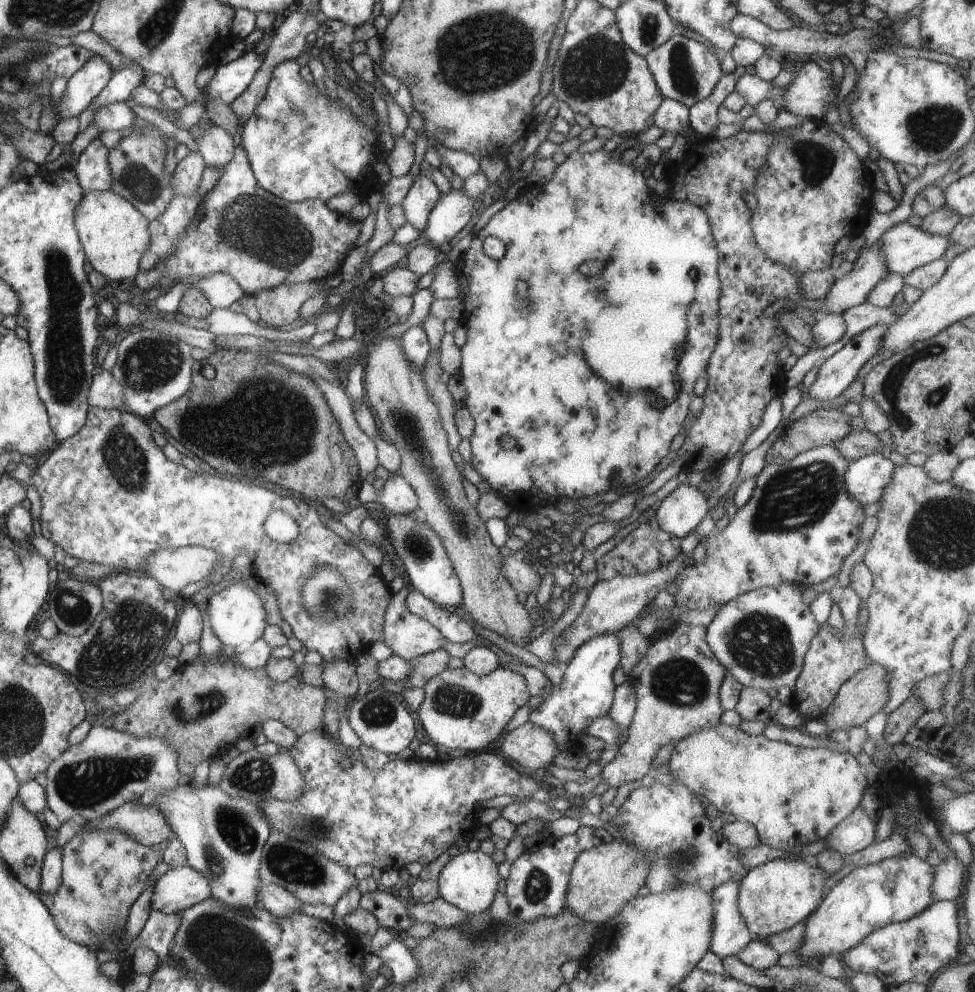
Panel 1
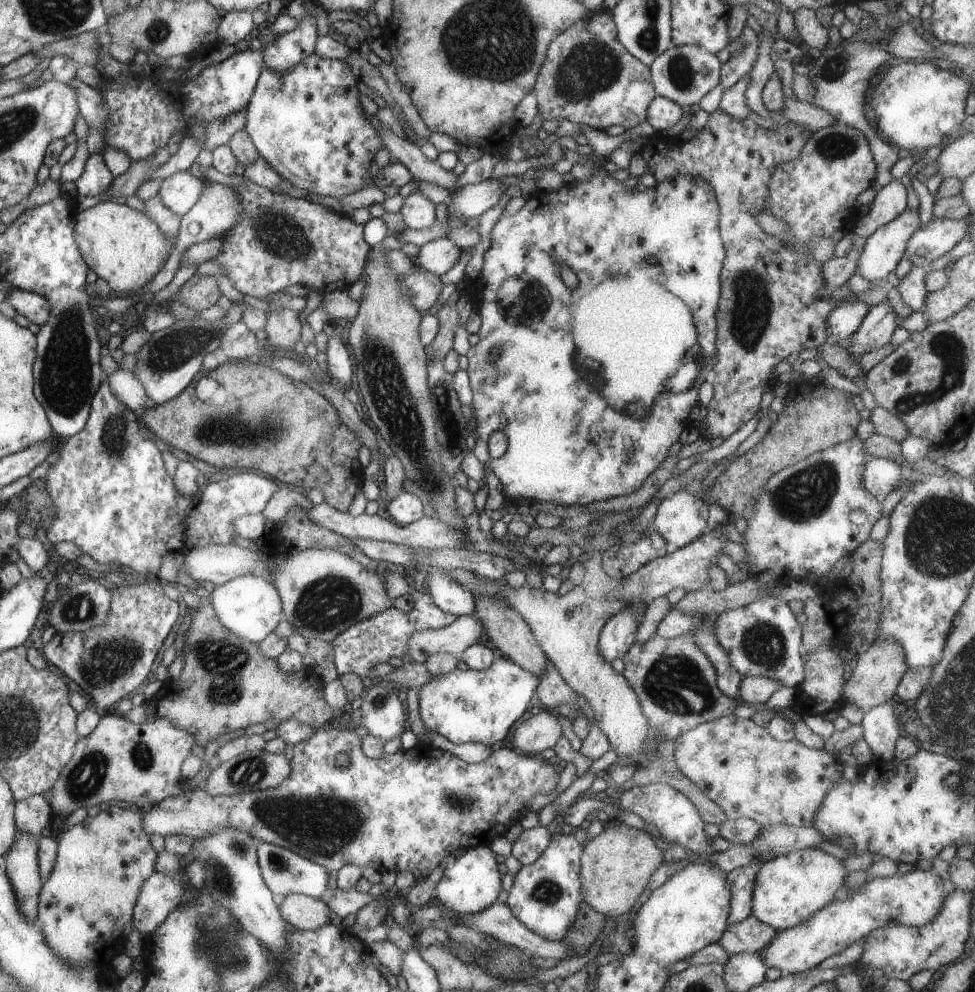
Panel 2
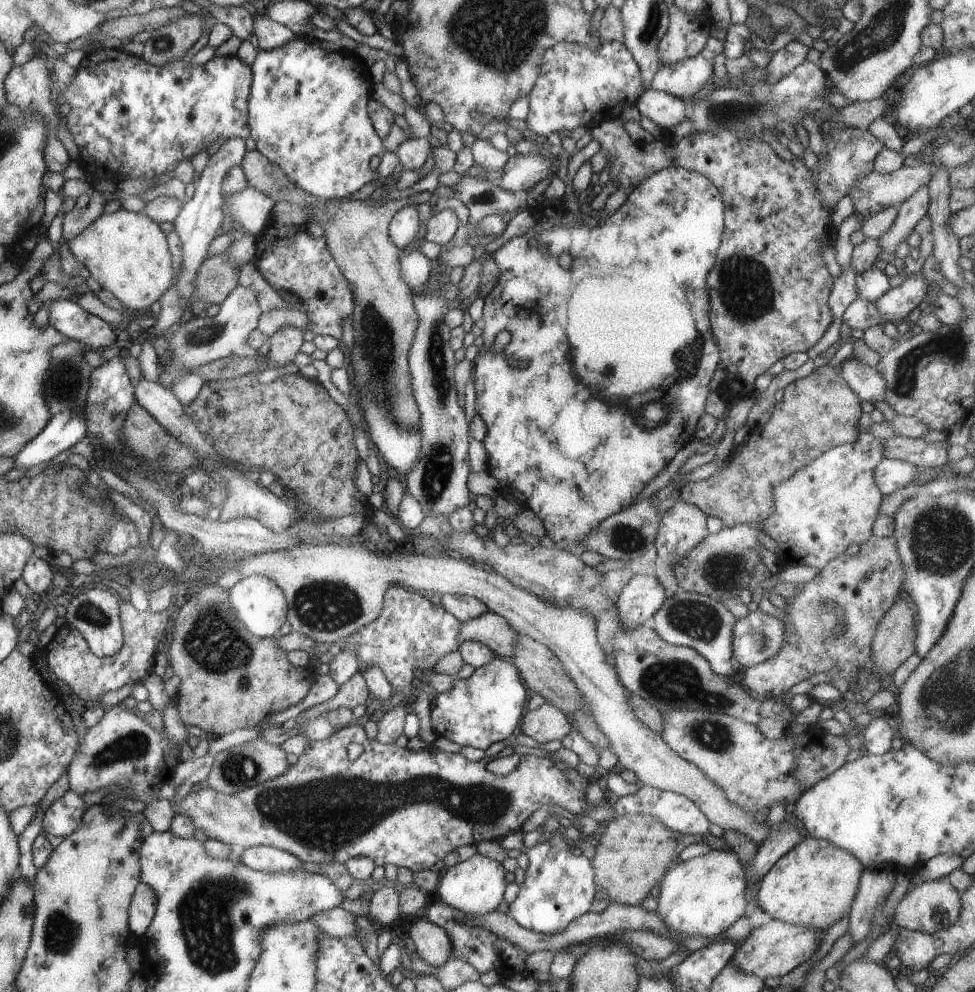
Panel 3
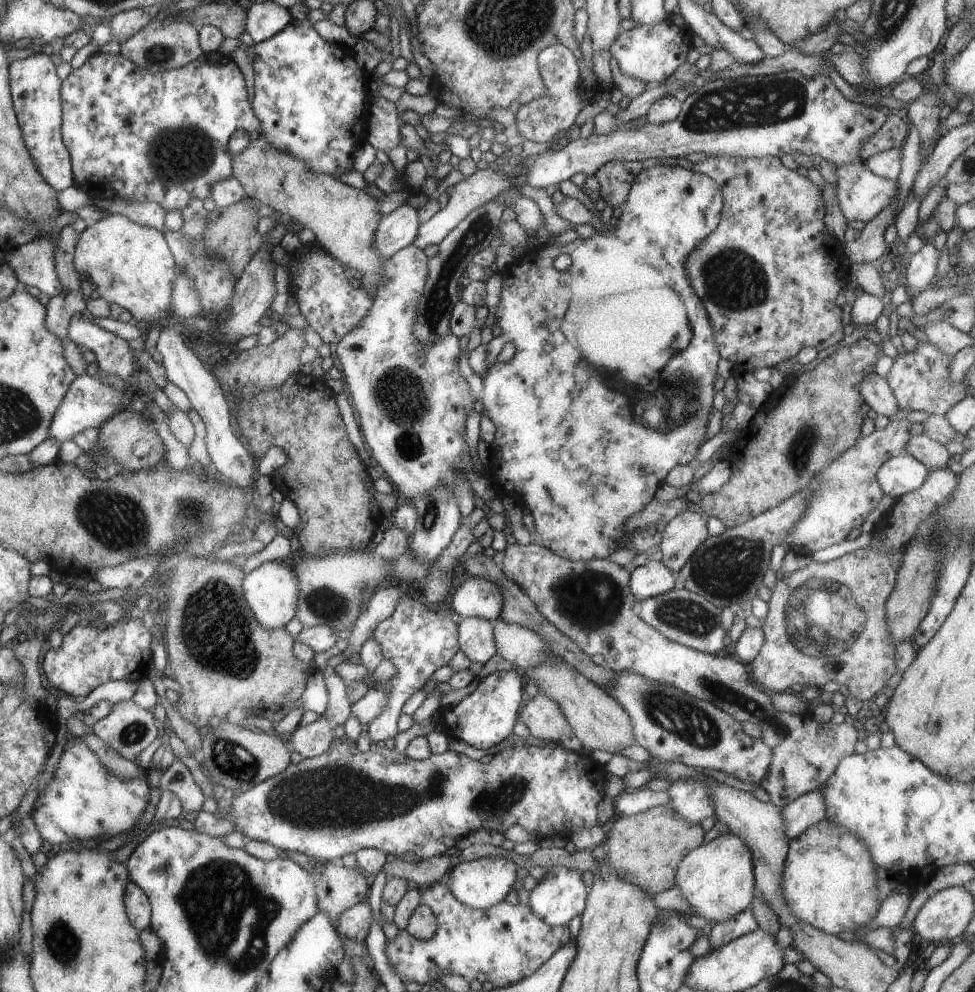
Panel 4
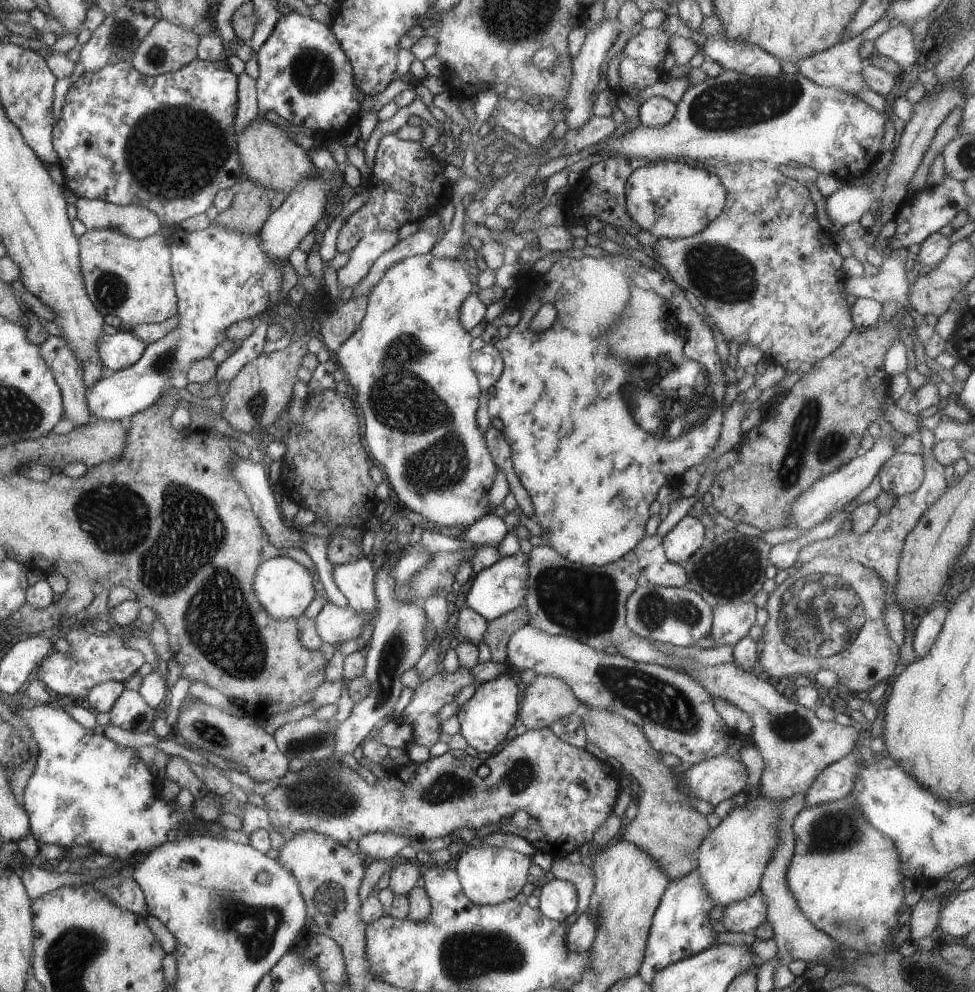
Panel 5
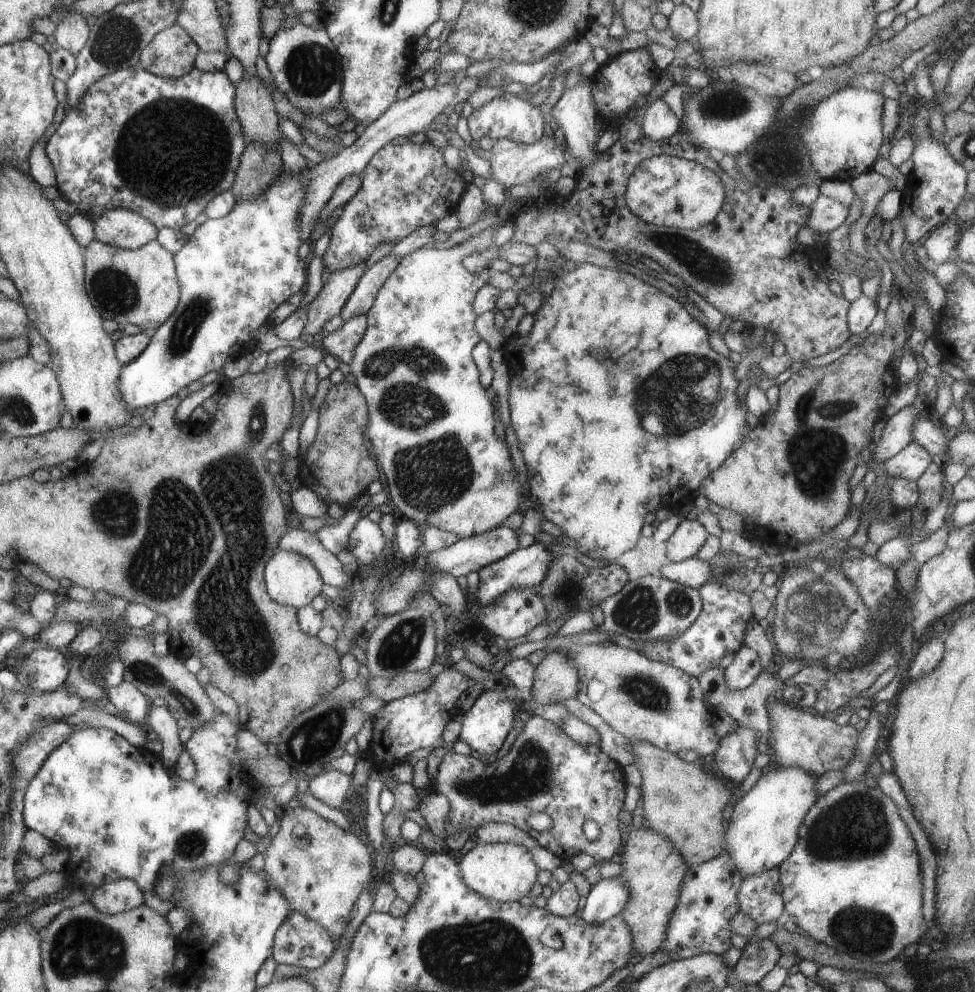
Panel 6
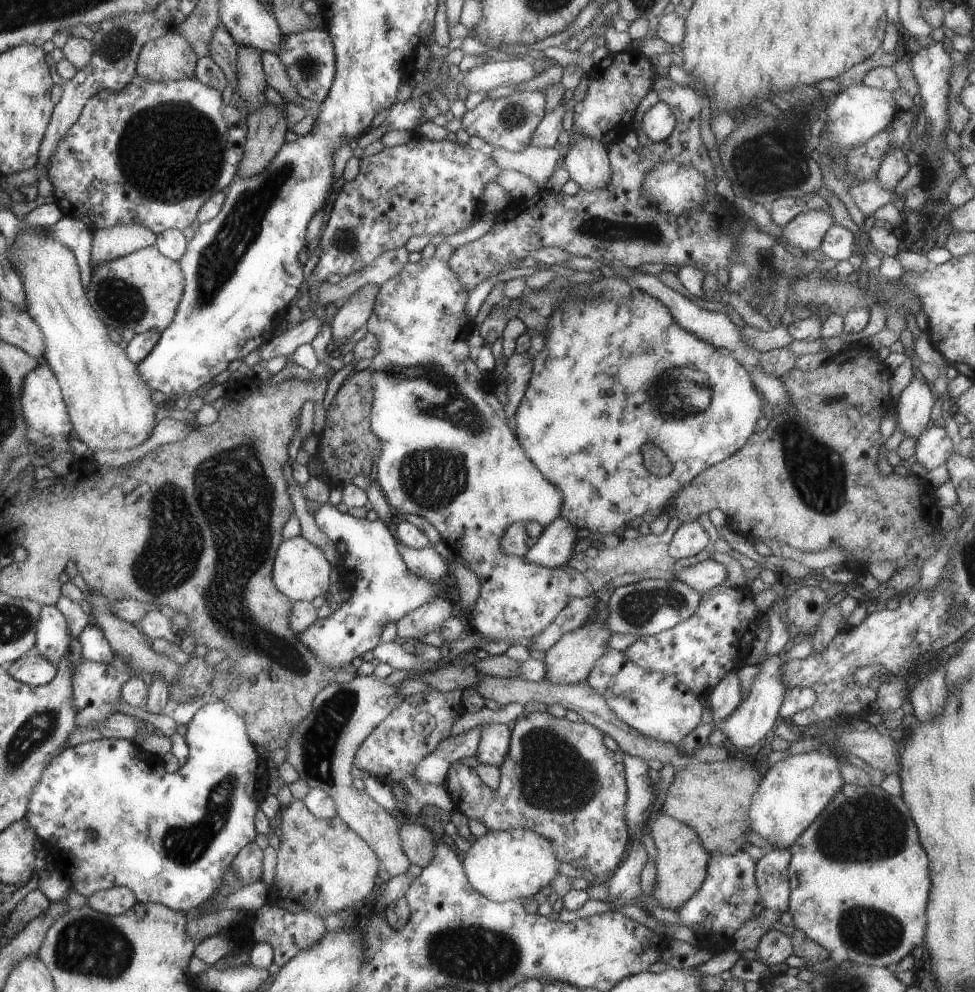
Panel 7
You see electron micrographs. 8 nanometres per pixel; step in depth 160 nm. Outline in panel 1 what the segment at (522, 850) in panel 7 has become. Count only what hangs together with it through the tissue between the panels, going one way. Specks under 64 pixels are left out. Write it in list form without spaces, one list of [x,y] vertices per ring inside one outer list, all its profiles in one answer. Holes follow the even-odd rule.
[[[473,846],[470,850],[452,857],[440,872],[437,882],[439,897],[468,915],[485,912],[497,899],[498,882],[501,879],[498,867],[490,855]]]

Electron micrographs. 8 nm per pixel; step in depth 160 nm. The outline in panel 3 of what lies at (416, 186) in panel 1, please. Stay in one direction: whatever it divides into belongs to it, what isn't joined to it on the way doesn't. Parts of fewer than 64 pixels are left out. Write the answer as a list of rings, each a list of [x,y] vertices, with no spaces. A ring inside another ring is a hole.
[[[404,205],[389,222],[388,234],[392,244],[395,244],[401,251],[412,244],[418,236],[420,220],[417,212],[418,206]]]

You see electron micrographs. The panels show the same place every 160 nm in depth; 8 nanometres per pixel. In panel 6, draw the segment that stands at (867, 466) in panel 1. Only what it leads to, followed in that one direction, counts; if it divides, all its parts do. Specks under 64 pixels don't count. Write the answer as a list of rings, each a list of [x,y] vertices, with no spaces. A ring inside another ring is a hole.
[[[913,440],[906,448],[884,462],[882,466],[894,477],[895,483],[901,484],[901,480],[896,481],[897,476],[917,480],[932,463],[931,454]]]

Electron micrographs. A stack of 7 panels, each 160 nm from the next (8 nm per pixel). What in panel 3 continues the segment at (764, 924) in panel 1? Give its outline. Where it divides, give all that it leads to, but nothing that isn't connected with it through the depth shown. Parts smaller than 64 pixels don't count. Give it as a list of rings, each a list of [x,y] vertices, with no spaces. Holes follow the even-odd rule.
[[[808,834],[763,876],[758,904],[780,922],[827,931],[838,920],[849,916],[864,869],[845,848]]]

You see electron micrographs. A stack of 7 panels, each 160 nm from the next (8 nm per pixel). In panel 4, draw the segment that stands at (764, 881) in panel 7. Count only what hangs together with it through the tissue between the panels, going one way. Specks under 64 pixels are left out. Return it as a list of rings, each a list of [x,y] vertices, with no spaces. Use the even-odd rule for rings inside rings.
[[[751,909],[744,910],[740,914],[736,914],[734,918],[728,918],[724,922],[712,924],[708,937],[710,938],[711,950],[718,950],[722,946],[726,946],[728,942],[734,942],[742,936],[751,934],[758,929],[756,918]]]

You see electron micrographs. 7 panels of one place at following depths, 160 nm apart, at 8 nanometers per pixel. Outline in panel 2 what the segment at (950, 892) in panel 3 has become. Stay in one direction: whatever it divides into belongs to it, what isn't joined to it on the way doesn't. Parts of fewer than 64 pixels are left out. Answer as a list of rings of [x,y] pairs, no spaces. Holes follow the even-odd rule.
[[[915,869],[901,876],[898,872],[887,878],[869,876],[864,886],[851,891],[855,893],[852,898],[840,895],[806,922],[776,933],[761,952],[758,952],[765,965],[768,968],[778,968],[784,976],[806,972],[828,957],[843,951],[856,940],[867,936],[874,929],[888,926],[890,923],[921,927],[932,922],[943,908],[948,894],[947,883],[935,870]]]

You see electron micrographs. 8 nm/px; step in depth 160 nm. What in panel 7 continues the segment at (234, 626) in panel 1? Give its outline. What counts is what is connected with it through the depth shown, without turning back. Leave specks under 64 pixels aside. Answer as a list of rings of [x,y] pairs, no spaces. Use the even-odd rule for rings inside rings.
[[[302,535],[284,539],[276,553],[272,572],[276,586],[289,599],[308,602],[318,596],[324,597],[324,594],[330,590],[330,574],[332,574],[332,564],[326,560],[324,552]]]

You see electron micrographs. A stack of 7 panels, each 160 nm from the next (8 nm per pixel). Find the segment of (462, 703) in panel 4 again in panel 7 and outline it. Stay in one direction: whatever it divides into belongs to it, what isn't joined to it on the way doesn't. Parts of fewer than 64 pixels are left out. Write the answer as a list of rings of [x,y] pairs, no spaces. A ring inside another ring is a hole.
[[[484,724],[475,757],[479,763],[499,767],[506,760],[510,741],[511,729],[508,725]]]

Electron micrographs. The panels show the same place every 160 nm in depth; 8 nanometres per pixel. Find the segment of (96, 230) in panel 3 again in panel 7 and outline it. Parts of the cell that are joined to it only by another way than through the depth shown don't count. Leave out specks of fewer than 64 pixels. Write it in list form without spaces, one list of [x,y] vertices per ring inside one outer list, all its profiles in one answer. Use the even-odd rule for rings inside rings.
[[[154,246],[141,248],[92,269],[91,283],[87,294],[90,296],[91,305],[108,328],[116,329],[119,332],[122,330],[134,330],[137,335],[146,331],[162,332],[166,330],[175,320],[185,288],[186,278],[180,262],[174,262],[166,258],[166,256],[162,256]]]

